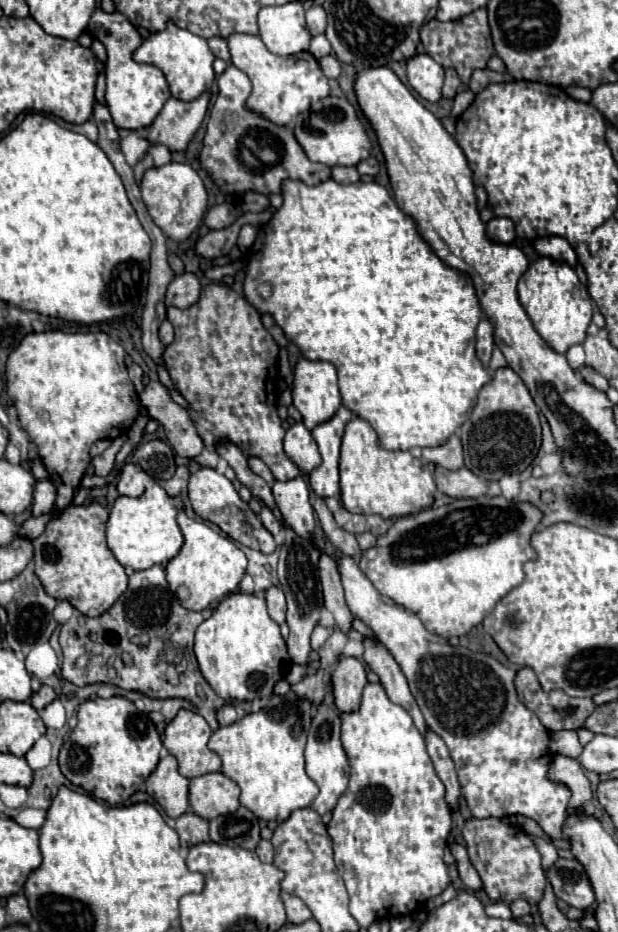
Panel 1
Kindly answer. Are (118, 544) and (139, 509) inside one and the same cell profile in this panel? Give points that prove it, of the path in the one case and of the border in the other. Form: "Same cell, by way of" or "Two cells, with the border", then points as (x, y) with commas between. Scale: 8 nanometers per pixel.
Same cell, by way of (126, 540)

